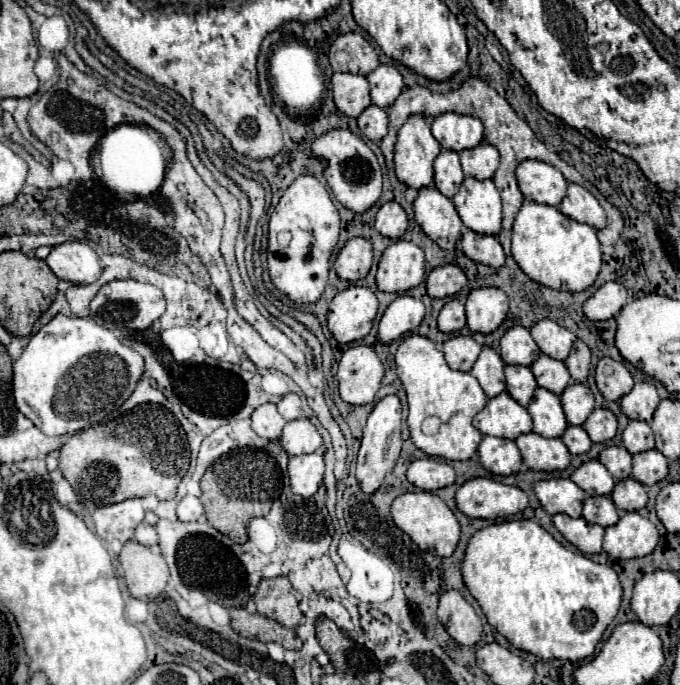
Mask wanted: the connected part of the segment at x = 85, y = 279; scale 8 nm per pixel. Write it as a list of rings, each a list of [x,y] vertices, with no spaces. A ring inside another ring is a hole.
[[[64,242],[54,246],[46,264],[60,280],[68,280],[72,284],[92,284],[102,274],[96,252],[82,242]]]

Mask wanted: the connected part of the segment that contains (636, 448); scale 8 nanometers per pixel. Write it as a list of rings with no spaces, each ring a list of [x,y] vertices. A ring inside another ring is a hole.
[[[632,420],[622,434],[622,442],[630,454],[640,454],[640,452],[652,450],[654,448],[654,436],[652,436],[650,424],[640,422],[640,420]]]

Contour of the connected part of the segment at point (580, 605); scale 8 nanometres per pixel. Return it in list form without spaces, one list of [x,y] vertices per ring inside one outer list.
[[[506,520],[474,532],[468,540],[460,570],[466,588],[480,604],[488,624],[494,626],[514,648],[530,652],[540,660],[560,658],[576,662],[592,656],[604,630],[620,608],[622,586],[618,574],[610,566],[596,564],[580,552],[566,550],[532,520]]]

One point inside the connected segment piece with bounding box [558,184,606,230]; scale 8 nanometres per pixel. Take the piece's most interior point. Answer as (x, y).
(580, 205)

